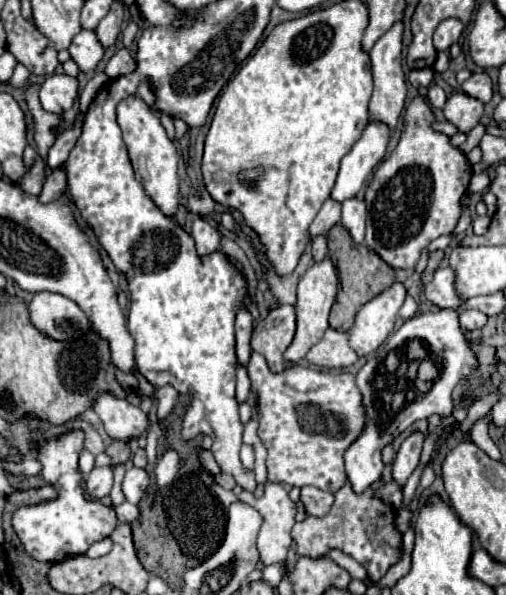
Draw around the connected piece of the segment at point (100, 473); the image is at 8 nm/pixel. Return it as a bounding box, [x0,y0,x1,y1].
[85,467,113,499]

